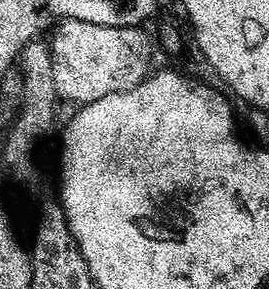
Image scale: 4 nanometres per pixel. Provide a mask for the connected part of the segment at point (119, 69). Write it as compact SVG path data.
M62 19L57 22L58 30L54 33L54 38L49 38L48 44L52 51L52 75L56 83L56 91L59 98L70 101L78 101L77 103L85 103L88 101L95 101L96 99L104 99L104 95L112 95L120 91L128 91L135 89L141 81L147 80L150 69L150 41L146 38L145 28L135 27L133 25L101 25L100 23L88 23L80 19Z

